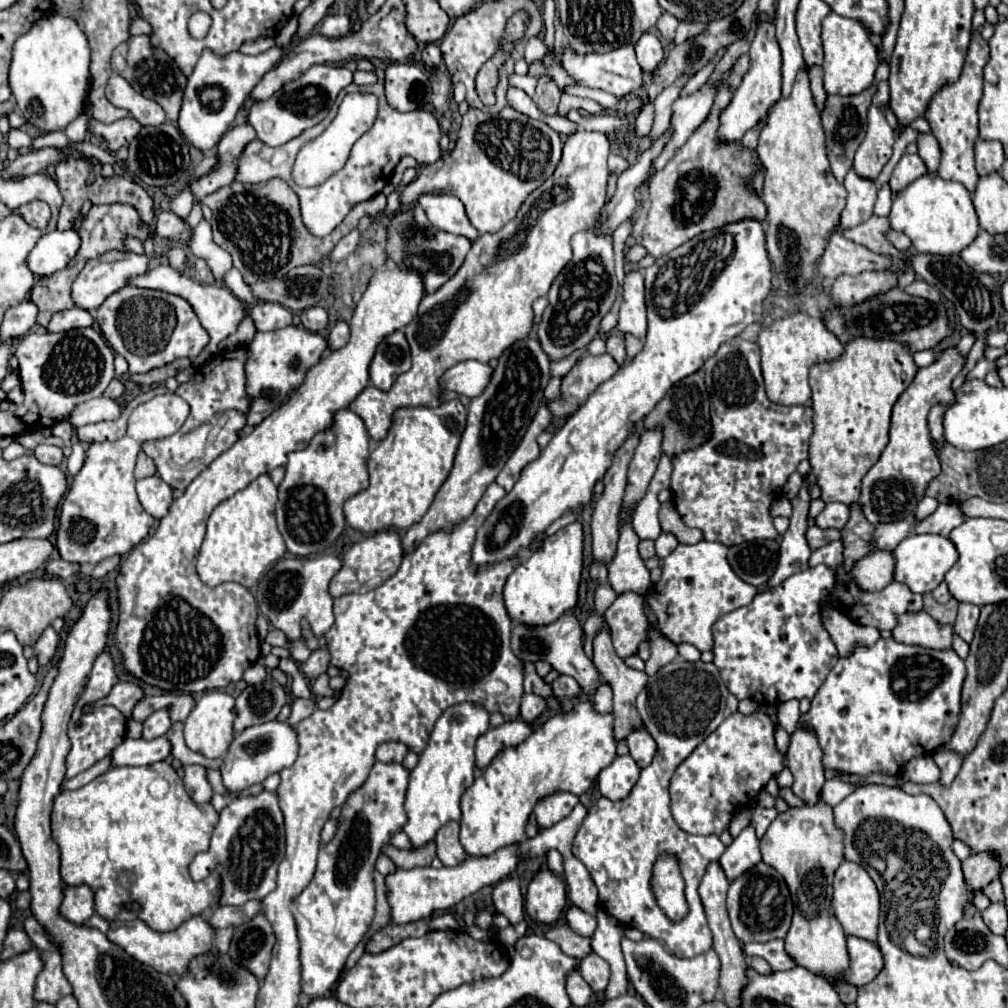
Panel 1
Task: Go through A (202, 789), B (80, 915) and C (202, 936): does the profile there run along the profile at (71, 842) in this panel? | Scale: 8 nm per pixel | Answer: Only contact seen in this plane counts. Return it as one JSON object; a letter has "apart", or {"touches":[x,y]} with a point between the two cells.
{"A":{"touches":[188,794]},"B":{"touches":[90,888]},"C":{"touches":[164,931]}}

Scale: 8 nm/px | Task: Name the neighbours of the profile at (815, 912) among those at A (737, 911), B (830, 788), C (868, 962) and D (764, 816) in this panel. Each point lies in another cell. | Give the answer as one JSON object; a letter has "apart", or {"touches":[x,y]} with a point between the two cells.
{"A":{"touches":[788,892]},"B":{"touches":[827,804]},"C":{"touches":[849,965]},"D":{"touches":[766,830]}}

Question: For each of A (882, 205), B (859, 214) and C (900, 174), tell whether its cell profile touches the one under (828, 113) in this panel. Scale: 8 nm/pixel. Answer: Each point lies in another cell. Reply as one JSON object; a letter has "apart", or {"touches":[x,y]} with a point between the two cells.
{"A":"apart","B":{"touches":[846,175]},"C":"apart"}

